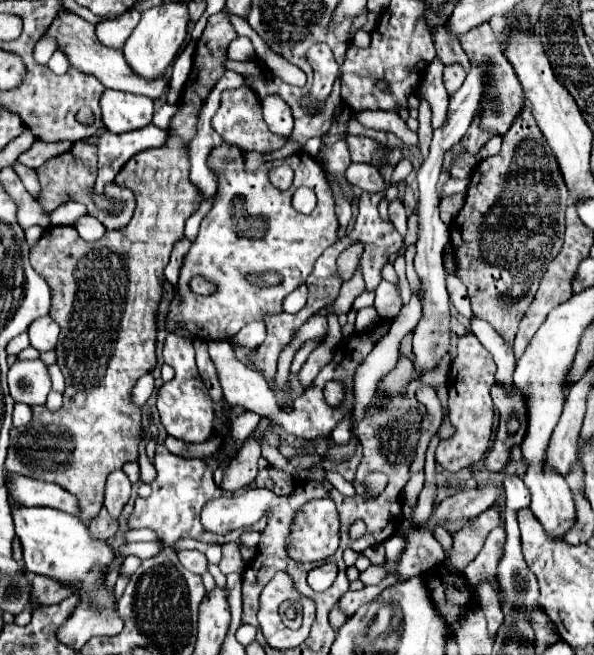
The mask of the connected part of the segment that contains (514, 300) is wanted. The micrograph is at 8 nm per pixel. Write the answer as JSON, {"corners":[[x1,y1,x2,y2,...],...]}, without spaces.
{"corners":[[525,109,503,137,501,151,471,173,465,205,449,227,459,257,457,275,467,287,473,315,489,321,509,345,547,265,563,247,567,197,557,161]]}

